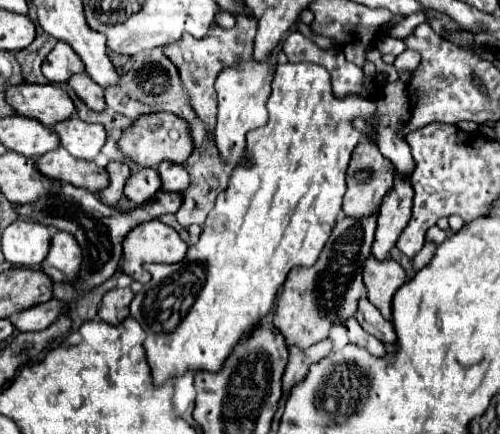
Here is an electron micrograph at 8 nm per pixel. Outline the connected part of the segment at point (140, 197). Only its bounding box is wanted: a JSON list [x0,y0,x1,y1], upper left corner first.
[125,168,161,204]

